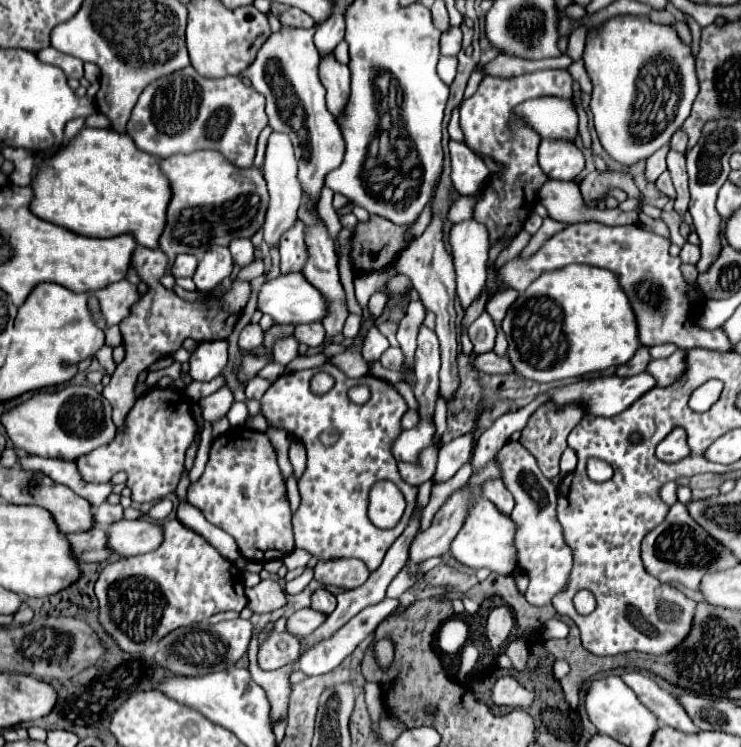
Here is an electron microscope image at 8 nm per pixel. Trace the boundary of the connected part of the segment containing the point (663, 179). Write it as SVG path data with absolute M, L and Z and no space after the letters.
M668 170L660 174L660 178L656 180L656 188L658 188L660 192L664 192L666 196L670 196L670 198L676 198L676 192L674 192L674 186L672 186L670 172L668 172Z

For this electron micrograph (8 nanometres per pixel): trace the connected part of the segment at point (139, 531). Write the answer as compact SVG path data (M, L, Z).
M118 520L108 526L108 548L118 556L136 556L158 548L162 528L146 520Z

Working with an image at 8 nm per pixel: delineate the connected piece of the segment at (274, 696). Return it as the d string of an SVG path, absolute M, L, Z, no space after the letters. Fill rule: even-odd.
M254 630L252 632L251 641L247 650L249 658L250 676L252 680L264 688L266 696L268 696L268 702L270 702L270 724L274 726L276 722L284 720L286 718L286 712L288 712L288 700L290 700L290 674L296 670L296 662L292 664L286 664L284 668L280 670L274 670L274 672L266 672L266 670L260 670L256 666L255 655L258 653L258 636L260 630Z

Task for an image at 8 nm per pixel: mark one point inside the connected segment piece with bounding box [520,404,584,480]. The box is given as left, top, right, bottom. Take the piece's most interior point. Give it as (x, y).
(545, 435)

